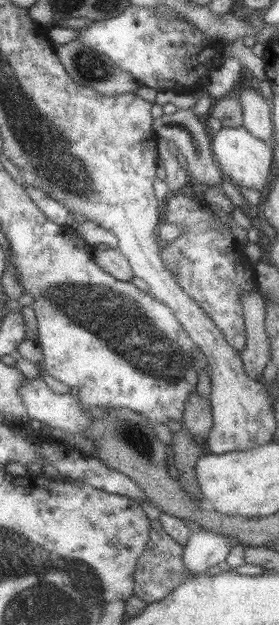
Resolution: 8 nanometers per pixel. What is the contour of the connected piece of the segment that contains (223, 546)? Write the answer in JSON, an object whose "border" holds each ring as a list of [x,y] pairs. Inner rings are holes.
{"border":[[[190,532],[181,560],[189,572],[207,573],[209,566],[223,562],[230,549],[230,544],[219,533]]]}

